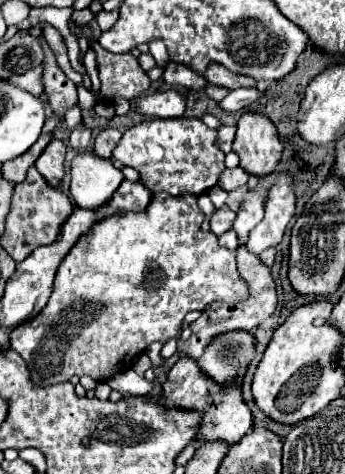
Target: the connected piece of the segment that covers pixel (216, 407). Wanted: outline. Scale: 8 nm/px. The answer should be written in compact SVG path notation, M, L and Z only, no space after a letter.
M178 358L178 362L168 372L166 384L162 384L162 402L166 406L178 408L198 408L204 412L202 426L198 432L198 440L224 440L228 444L236 444L248 430L252 430L252 412L242 398L242 390L236 382L218 384L206 374L202 374L196 360Z

